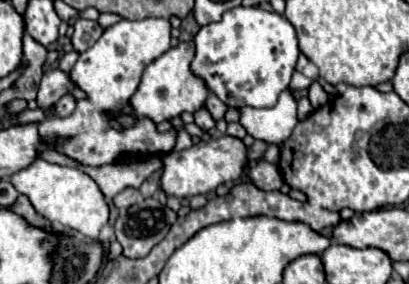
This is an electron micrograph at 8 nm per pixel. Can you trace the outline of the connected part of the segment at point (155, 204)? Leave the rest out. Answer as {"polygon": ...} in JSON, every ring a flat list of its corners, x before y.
{"polygon":[[144,197,128,209,120,209,114,223,116,239,122,245,122,255,138,259,150,253,160,243,176,221,176,213,156,197]]}

